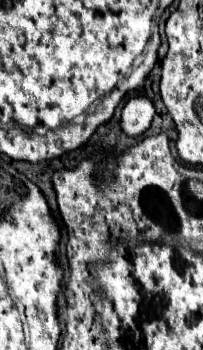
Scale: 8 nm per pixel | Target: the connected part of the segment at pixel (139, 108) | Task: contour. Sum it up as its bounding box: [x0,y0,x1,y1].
[120,96,156,136]

